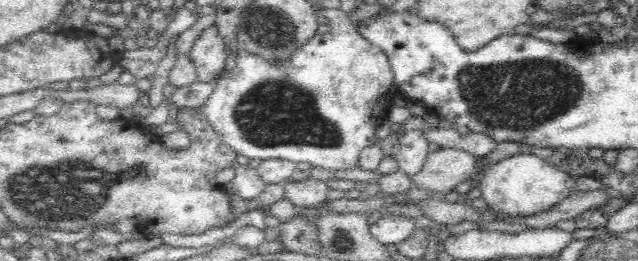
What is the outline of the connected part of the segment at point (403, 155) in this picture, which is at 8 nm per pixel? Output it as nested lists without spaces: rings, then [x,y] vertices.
[[[399,129],[393,134],[389,133],[378,145],[385,155],[390,154],[397,158],[399,168],[410,177],[421,170],[430,152],[427,139],[423,137],[421,130],[403,133]]]

